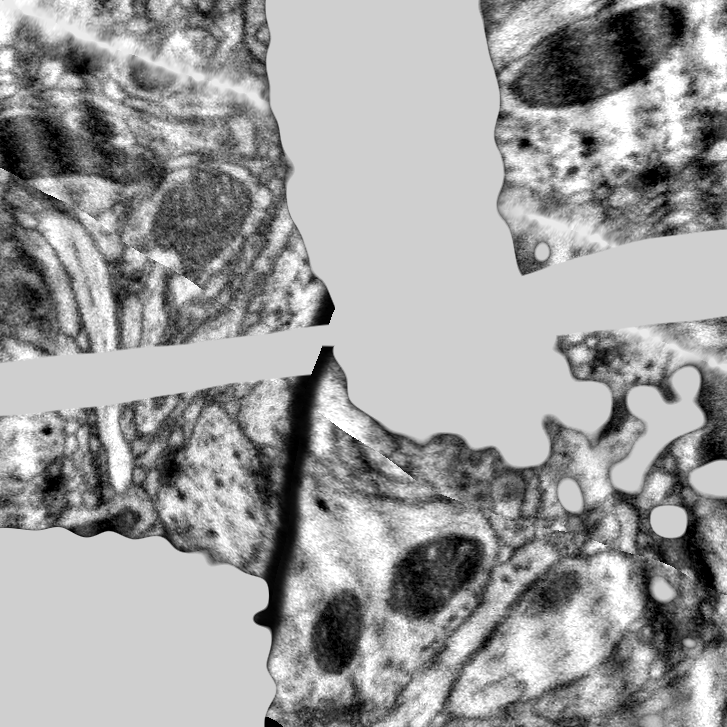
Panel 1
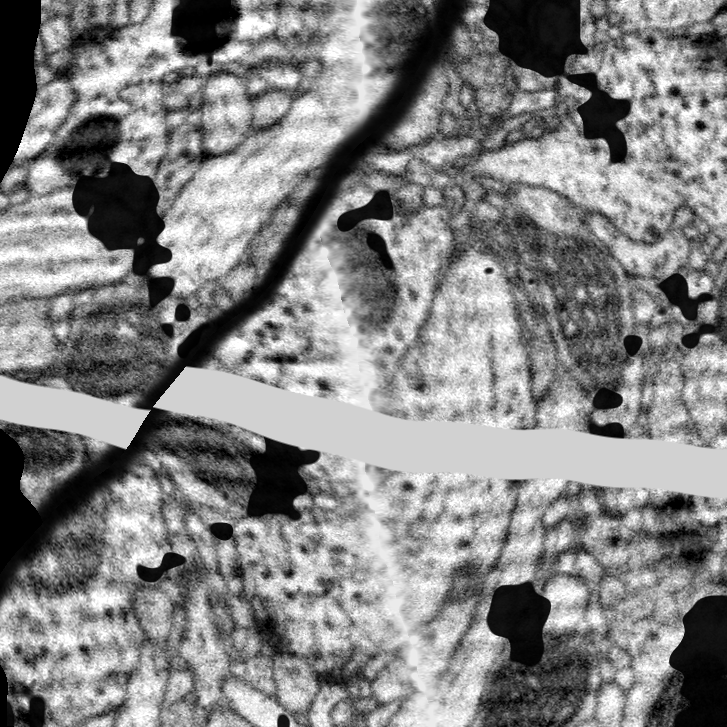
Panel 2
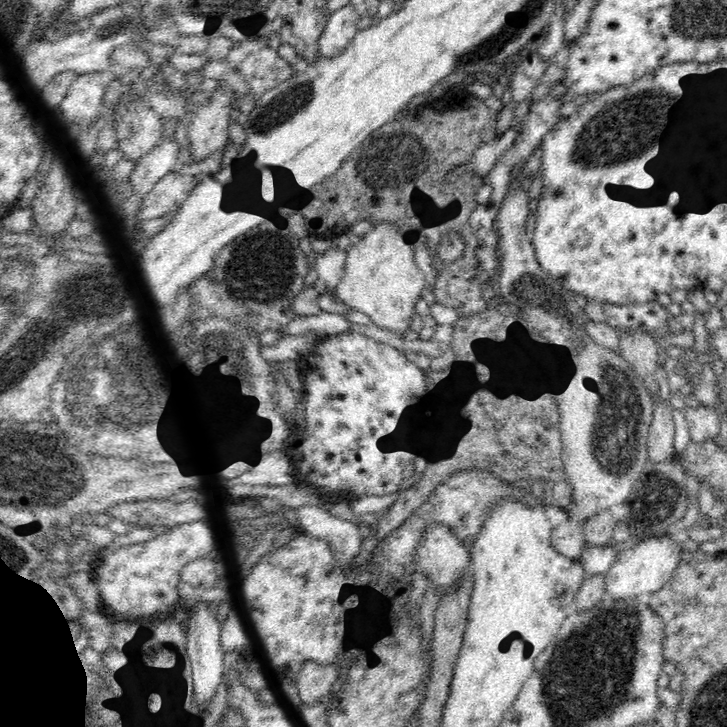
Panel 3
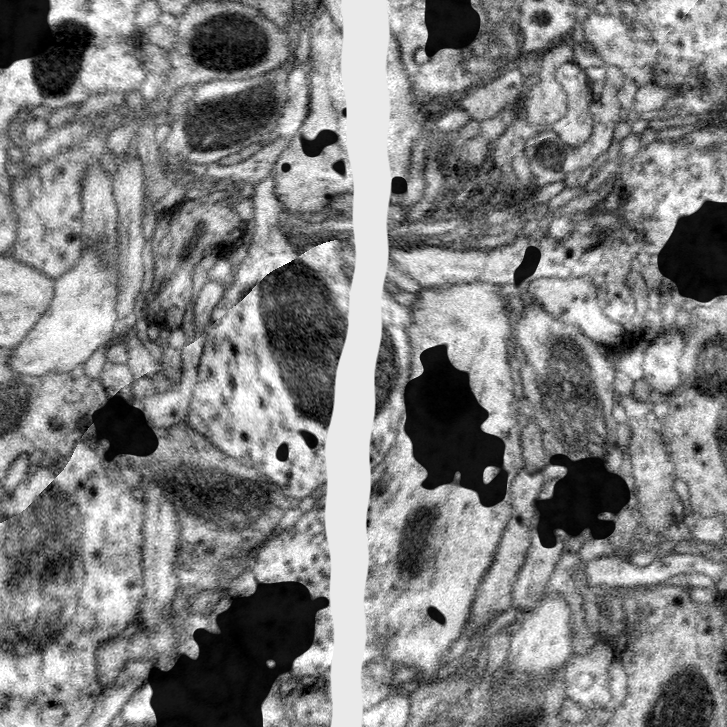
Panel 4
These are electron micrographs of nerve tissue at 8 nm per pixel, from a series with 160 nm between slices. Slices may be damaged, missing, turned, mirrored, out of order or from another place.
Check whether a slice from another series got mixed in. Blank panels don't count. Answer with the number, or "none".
none

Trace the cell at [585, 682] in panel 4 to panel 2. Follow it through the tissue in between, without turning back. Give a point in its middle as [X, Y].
[609, 712]

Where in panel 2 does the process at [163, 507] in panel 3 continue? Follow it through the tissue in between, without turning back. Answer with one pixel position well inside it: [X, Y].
[223, 465]

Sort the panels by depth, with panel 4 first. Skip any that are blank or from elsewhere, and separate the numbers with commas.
4, 2, 3, 1

